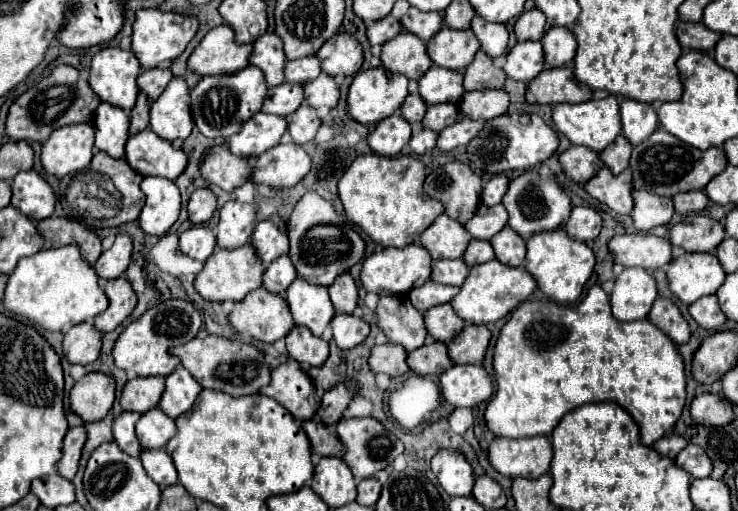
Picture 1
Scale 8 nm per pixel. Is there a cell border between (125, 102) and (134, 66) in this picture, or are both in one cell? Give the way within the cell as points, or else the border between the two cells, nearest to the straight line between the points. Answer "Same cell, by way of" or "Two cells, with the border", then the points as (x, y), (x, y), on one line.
Same cell, by way of (121, 100), (119, 81)

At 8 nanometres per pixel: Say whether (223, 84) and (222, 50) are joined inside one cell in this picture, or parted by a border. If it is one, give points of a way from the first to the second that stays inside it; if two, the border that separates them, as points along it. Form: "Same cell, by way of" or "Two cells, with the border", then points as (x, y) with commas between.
Two cells, with the border (201, 78), (205, 76), (218, 76), (237, 73), (238, 71), (245, 69), (249, 64)

